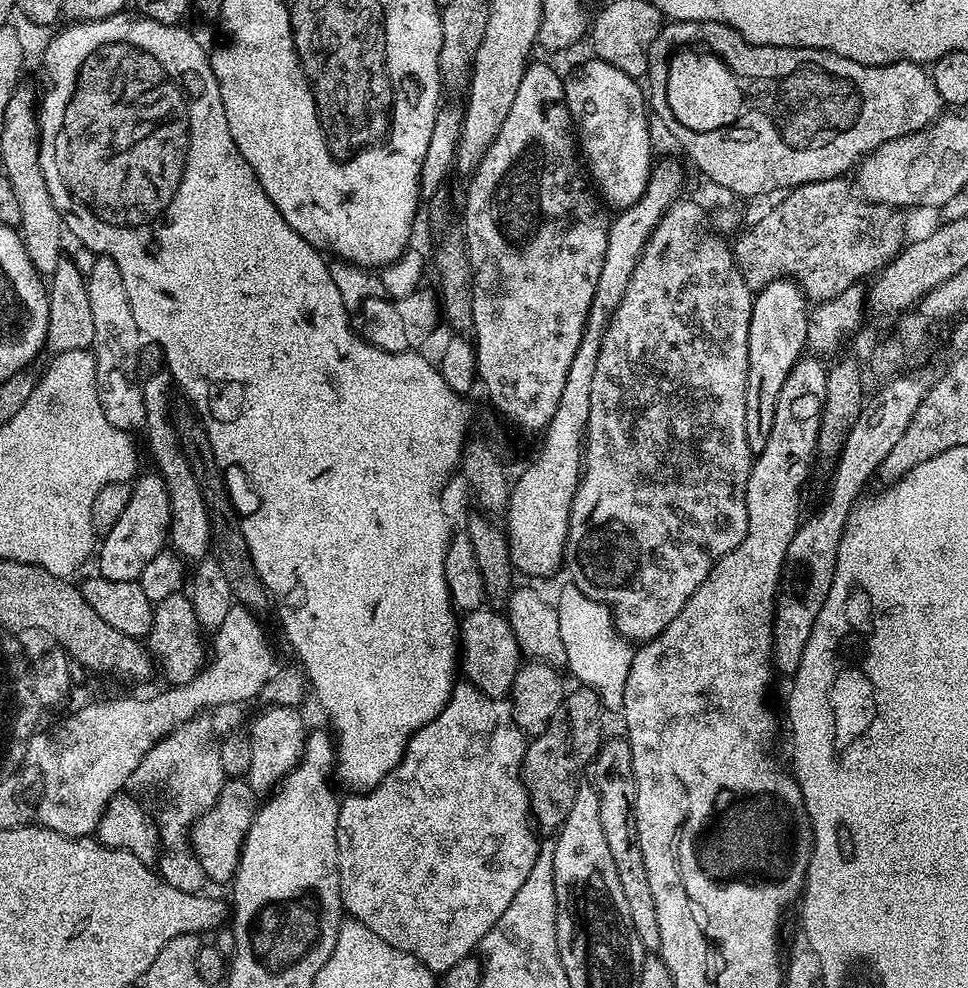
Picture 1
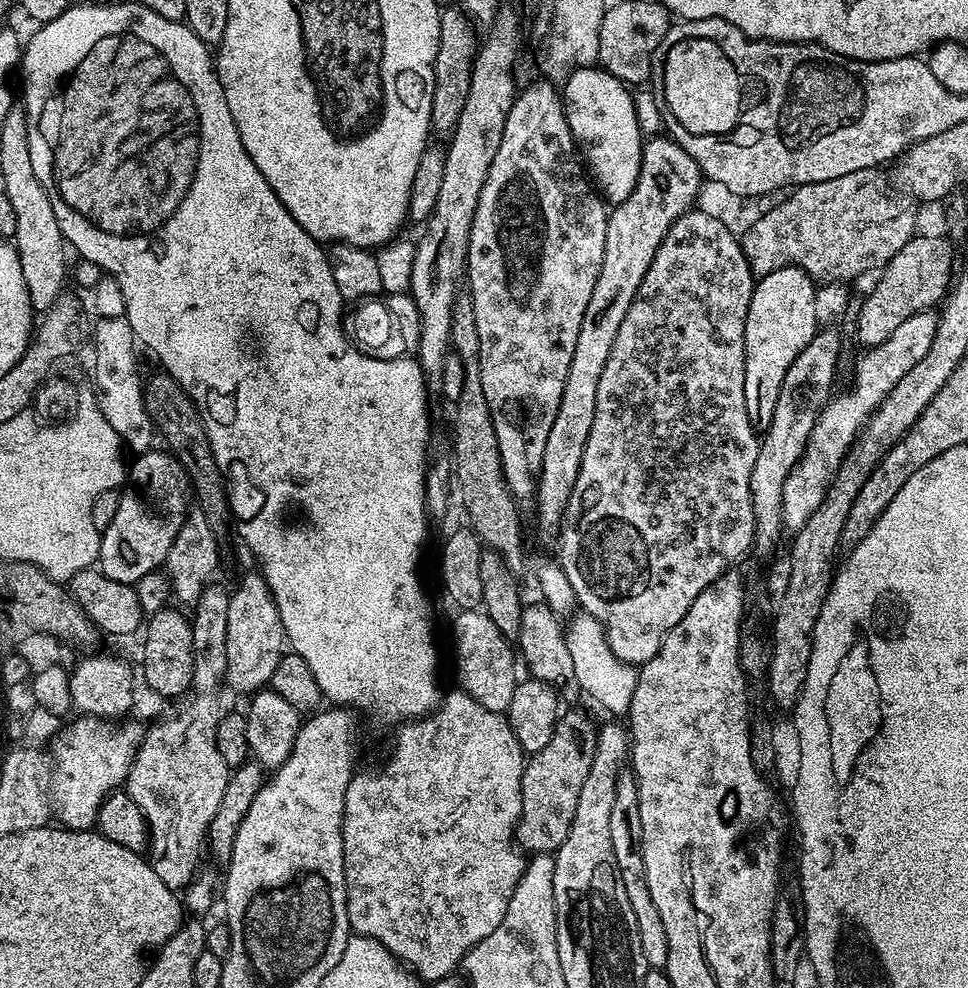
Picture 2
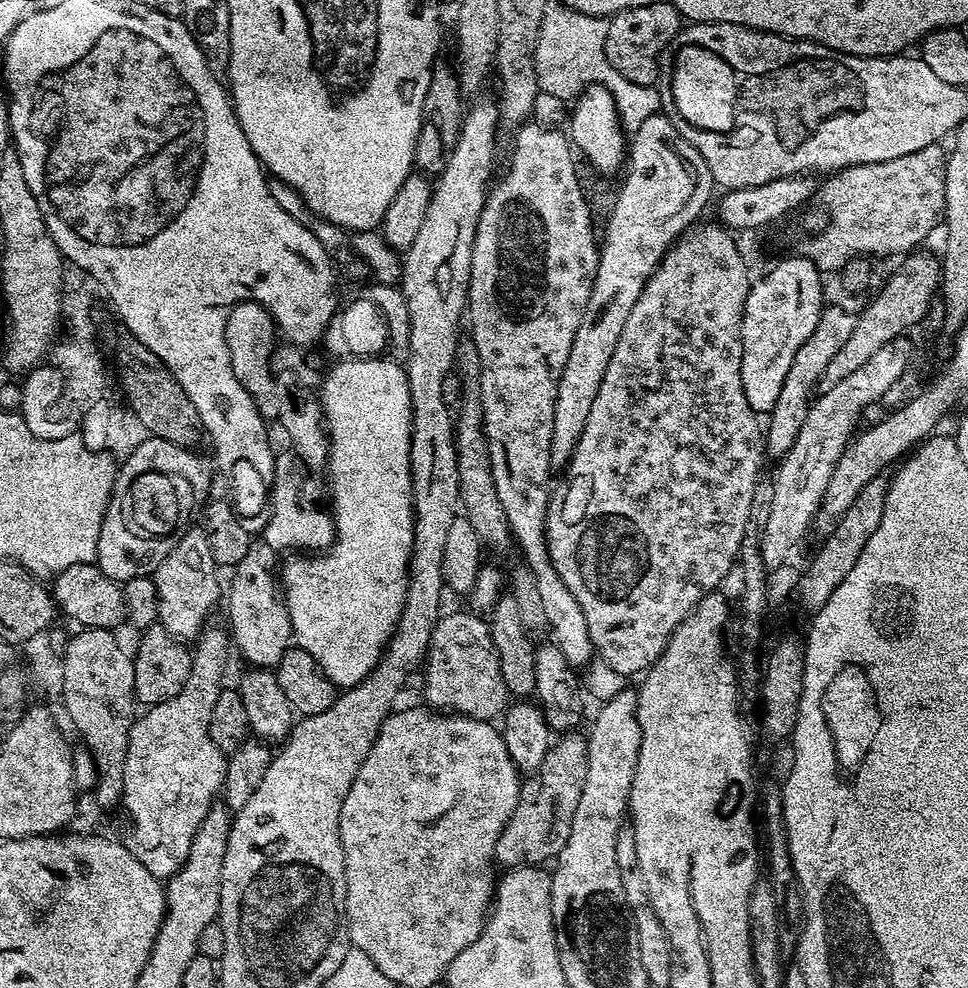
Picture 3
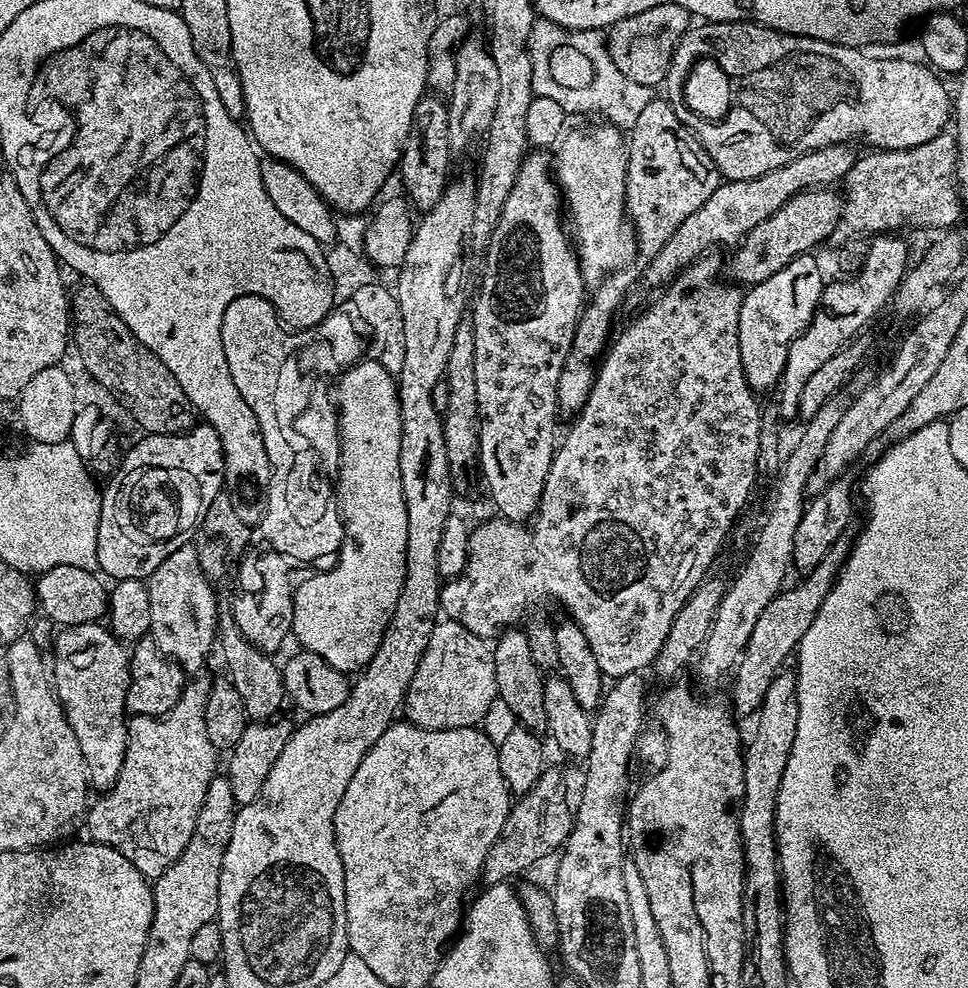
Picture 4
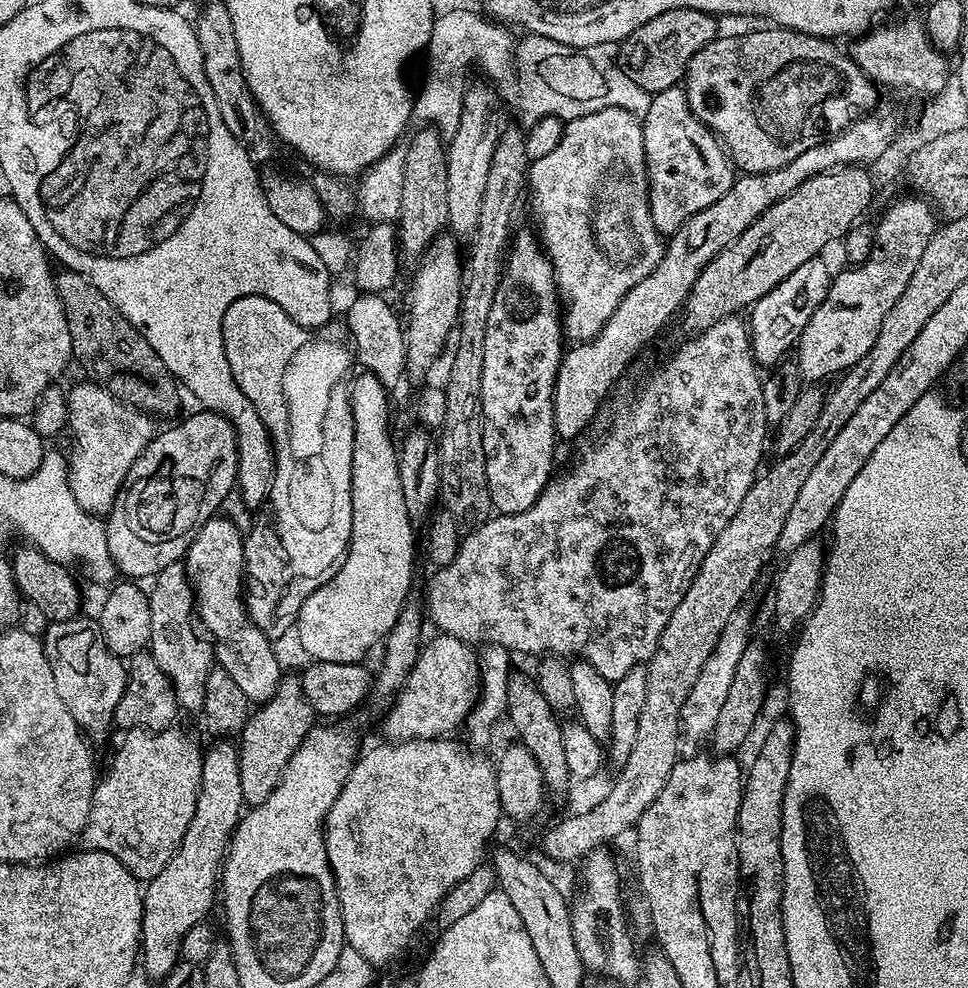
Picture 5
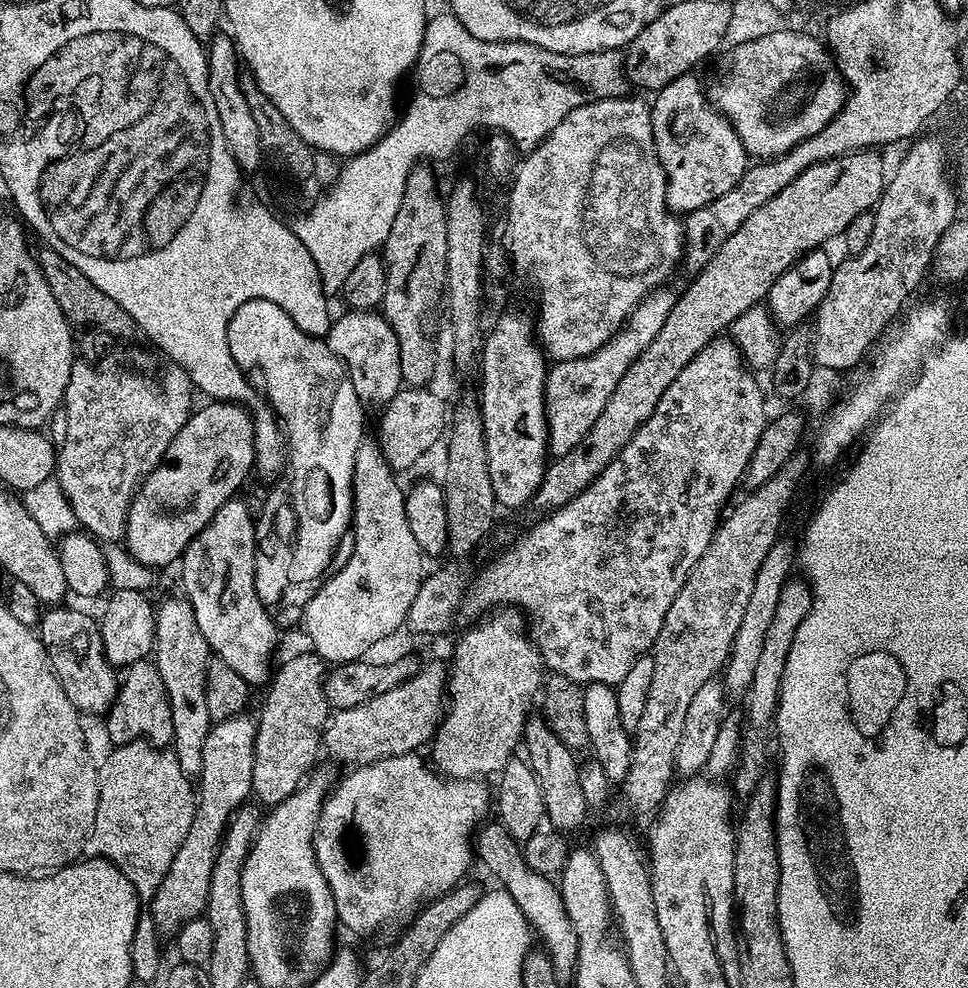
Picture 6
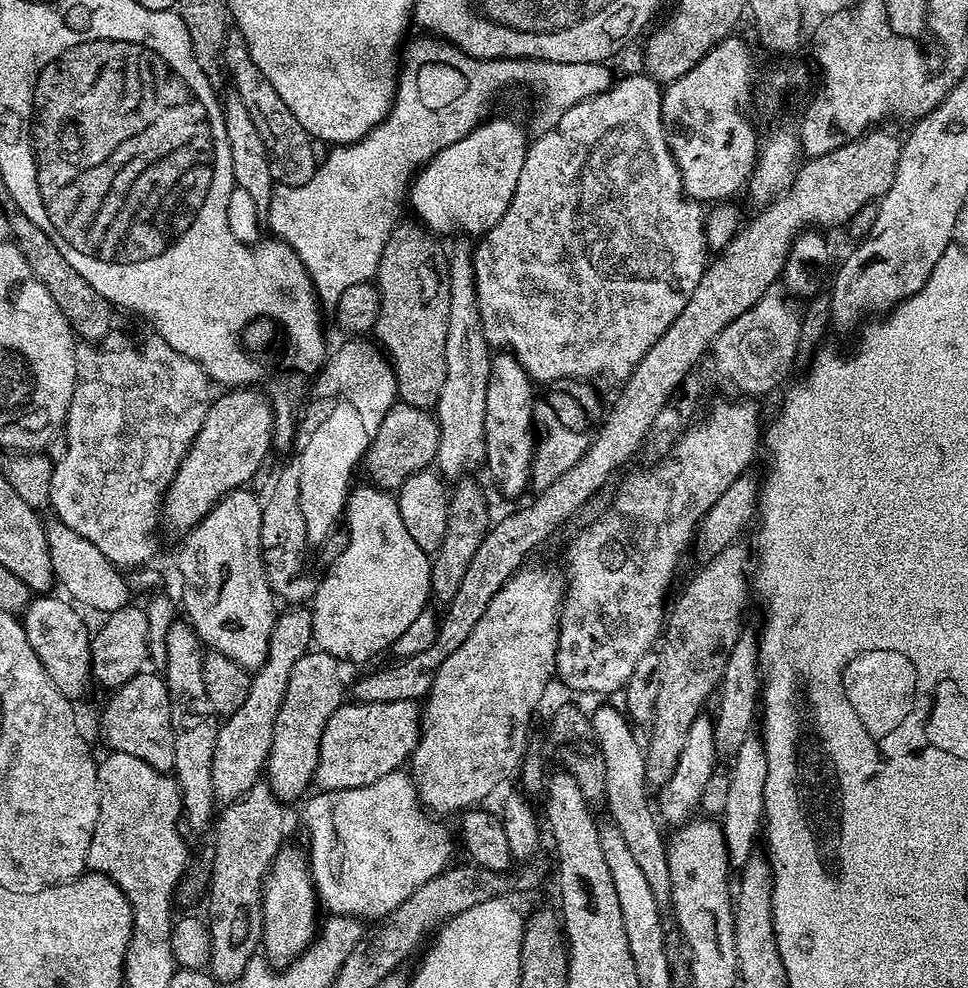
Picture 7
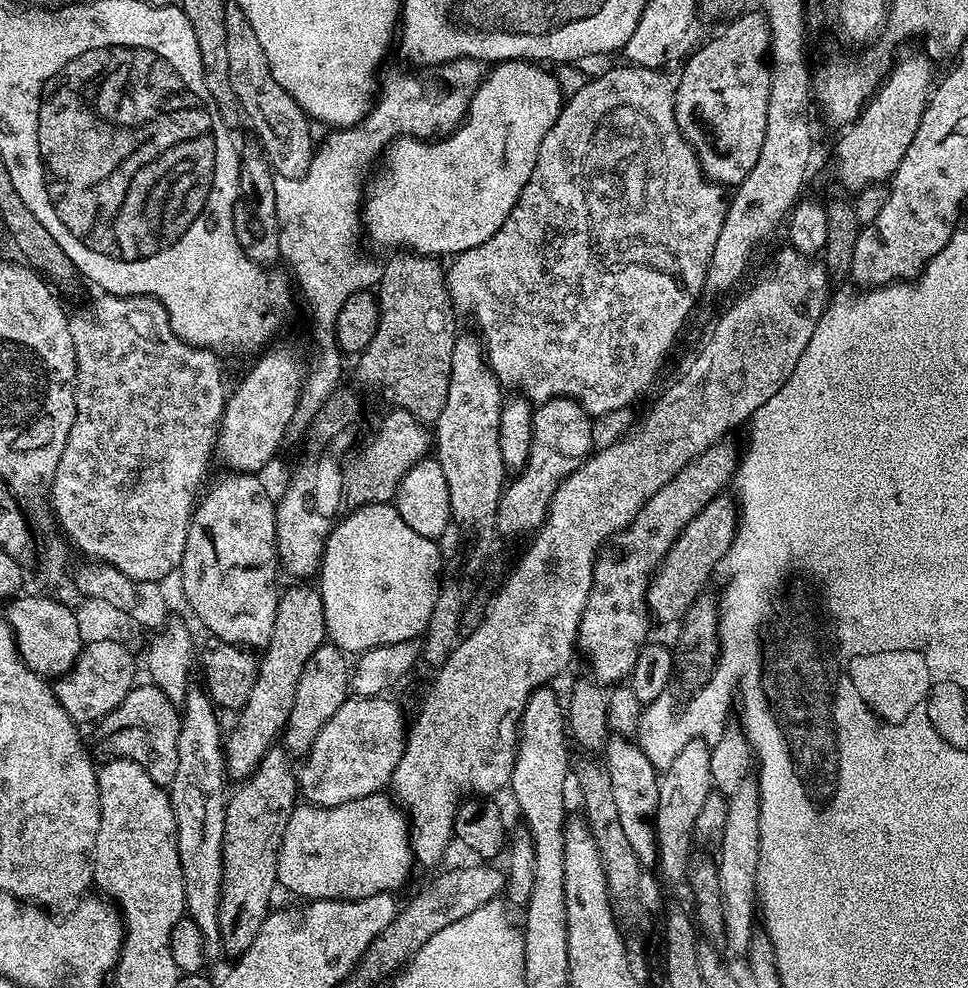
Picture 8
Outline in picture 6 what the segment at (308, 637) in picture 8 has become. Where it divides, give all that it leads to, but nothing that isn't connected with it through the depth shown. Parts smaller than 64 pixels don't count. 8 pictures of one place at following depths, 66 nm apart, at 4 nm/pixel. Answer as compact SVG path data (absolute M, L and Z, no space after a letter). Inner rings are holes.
M248 714L231 716L229 720L221 720L213 723L211 730L206 734L206 746L202 746L202 770L198 777L198 795L196 797L196 813L194 814L194 822L190 822L190 830L186 830L186 838L182 838L182 846L178 850L178 854L174 854L174 862L170 862L170 870L166 870L166 878L162 878L162 882L158 886L158 890L152 893L150 901L150 919L156 923L156 931L161 934L175 934L187 920L195 920L205 911L208 903L208 895L210 894L210 874L214 874L214 862L216 861L216 851L220 848L220 843L224 837L224 831L228 829L230 818L235 812L245 807L246 801L252 796L252 779L254 778L254 742L256 741L256 720L248 717Z

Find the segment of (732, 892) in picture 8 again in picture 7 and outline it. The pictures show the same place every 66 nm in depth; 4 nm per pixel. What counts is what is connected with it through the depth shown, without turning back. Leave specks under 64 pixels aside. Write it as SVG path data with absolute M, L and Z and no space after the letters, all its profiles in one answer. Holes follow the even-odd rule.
M749 734L742 746L731 759L732 768L728 772L730 791L726 793L726 806L718 817L720 829L724 831L724 841L728 851L728 863L739 870L754 854L756 835L761 835L764 823L764 795L766 794L766 750L759 735Z

